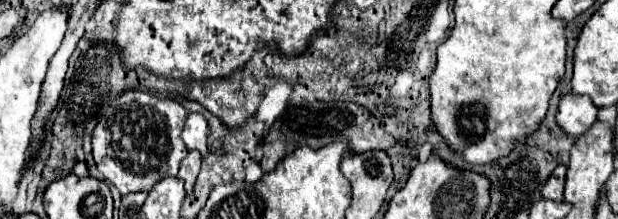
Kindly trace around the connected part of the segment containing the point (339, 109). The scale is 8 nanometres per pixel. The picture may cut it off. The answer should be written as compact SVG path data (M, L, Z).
M302 101L298 105L288 105L286 111L274 121L270 127L270 133L264 141L264 157L260 161L264 171L272 171L278 161L282 161L286 155L296 151L298 147L312 147L320 149L328 143L334 141L348 141L348 151L350 153L364 153L370 149L390 149L396 141L390 137L382 127L380 121L362 105L356 103L322 103L322 101Z

